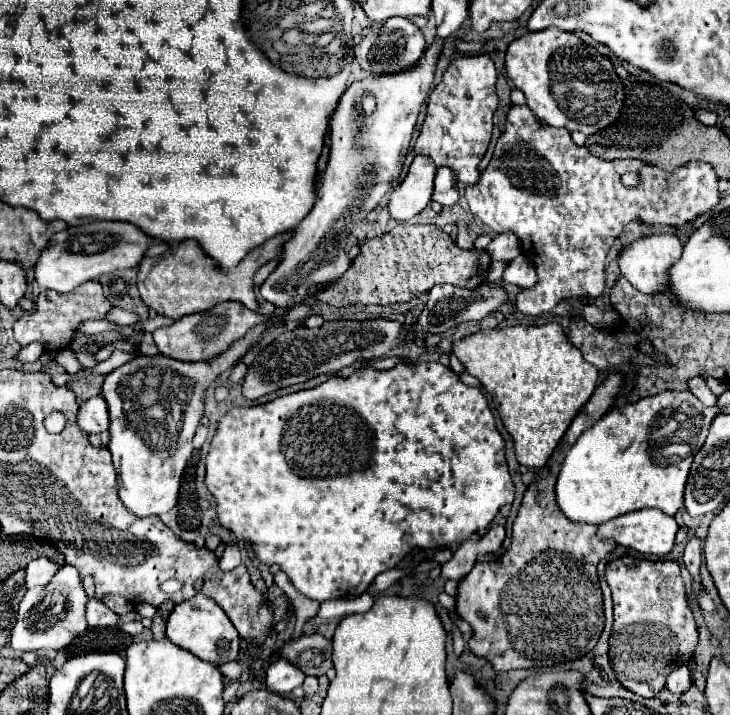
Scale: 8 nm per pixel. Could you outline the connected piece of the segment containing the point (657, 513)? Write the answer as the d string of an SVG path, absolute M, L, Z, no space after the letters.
M641 509L633 513L625 513L621 517L615 517L603 525L597 527L597 537L601 539L613 539L617 545L635 549L641 555L657 555L665 557L673 545L675 545L675 535L677 535L677 521L669 515L665 515L661 509Z

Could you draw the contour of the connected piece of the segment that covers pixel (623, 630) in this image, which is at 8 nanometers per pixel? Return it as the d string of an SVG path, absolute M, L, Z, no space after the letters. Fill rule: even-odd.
M619 557L611 561L605 569L605 579L613 593L613 633L609 641L609 659L613 673L617 675L619 683L629 691L641 697L657 697L659 691L665 687L667 675L683 665L689 663L693 651L697 647L697 625L687 603L685 585L681 579L679 563L675 561L647 561L635 557Z

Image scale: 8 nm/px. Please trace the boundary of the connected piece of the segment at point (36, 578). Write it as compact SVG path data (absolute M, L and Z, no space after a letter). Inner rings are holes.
M39 557L39 559L31 561L31 563L27 565L27 577L25 577L27 589L49 583L49 579L51 579L59 569L61 569L61 565L57 565L55 561L51 561L51 559L47 559L47 557Z

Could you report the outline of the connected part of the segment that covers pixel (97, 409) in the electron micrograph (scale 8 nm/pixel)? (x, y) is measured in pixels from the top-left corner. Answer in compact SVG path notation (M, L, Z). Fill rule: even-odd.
M95 395L87 403L83 403L77 423L87 433L109 431L109 413L107 413L105 399L101 395Z

